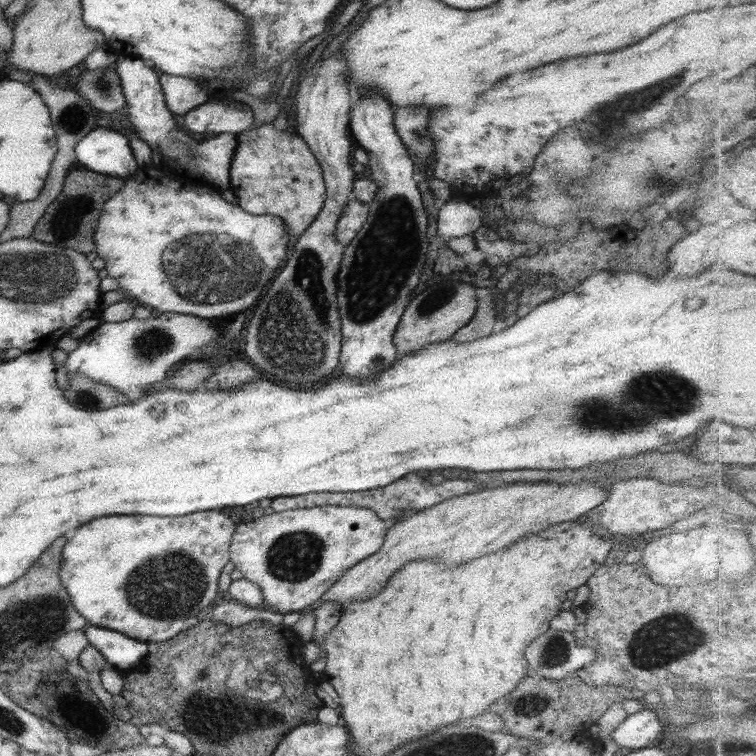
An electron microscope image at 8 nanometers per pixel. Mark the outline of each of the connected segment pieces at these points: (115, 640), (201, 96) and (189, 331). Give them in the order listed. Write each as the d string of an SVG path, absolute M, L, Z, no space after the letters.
M96 626L86 628L85 633L89 645L102 654L110 667L116 668L121 673L132 669L147 656L147 644L139 642L138 639Z
M163 74L159 81L167 108L173 114L186 114L186 110L192 110L210 100L202 83L198 84L192 78Z
M160 314L158 318L136 320L134 316L122 322L104 322L95 328L90 340L79 340L79 346L69 352L63 366L68 378L86 376L93 382L110 384L120 392L128 392L130 388L146 388L148 384L160 382L184 362L201 358L197 352L220 335L222 320L219 318Z

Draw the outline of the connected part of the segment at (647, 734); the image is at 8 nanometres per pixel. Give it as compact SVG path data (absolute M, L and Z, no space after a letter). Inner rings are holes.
M645 706L627 718L614 730L610 737L618 743L621 752L651 748L663 733L664 724L654 707Z

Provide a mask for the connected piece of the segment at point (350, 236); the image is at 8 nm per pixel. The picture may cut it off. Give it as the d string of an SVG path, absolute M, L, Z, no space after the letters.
M350 199L346 203L340 219L338 219L338 225L336 225L336 241L344 247L350 244L362 229L362 226L364 226L364 223L366 223L369 212L369 203L362 203Z

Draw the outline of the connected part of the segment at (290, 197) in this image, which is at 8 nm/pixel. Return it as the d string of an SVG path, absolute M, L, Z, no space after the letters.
M270 124L248 130L244 134L237 134L238 146L230 169L230 189L238 196L238 206L244 212L256 216L272 215L282 218L286 222L285 232L288 236L301 236L312 224L312 221L322 210L326 200L326 187L323 179L322 168L310 151L306 141L298 134L287 131L274 130Z

